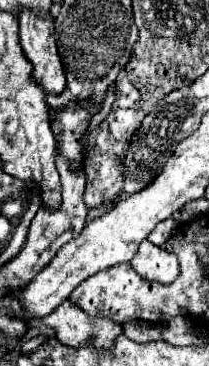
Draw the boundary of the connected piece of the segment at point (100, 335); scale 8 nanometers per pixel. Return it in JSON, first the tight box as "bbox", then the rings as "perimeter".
{"bbox":[31,300,123,348],"perimeter":[[[65,300],[47,318],[31,322],[31,328],[41,324],[55,328],[57,338],[67,346],[85,346],[87,340],[93,340],[97,348],[113,346],[115,336],[123,332],[123,328],[117,322],[109,322],[107,318],[89,318],[81,314],[81,310],[77,310],[77,306],[73,306],[69,300]]]}

